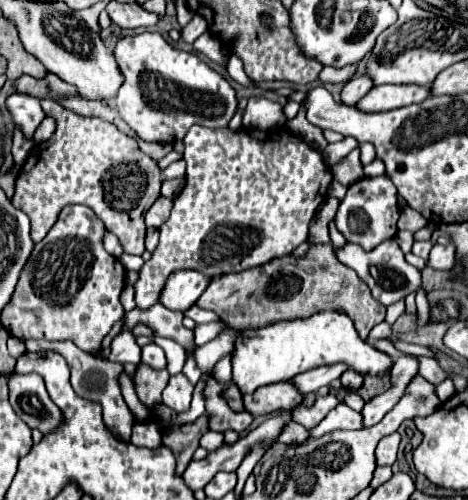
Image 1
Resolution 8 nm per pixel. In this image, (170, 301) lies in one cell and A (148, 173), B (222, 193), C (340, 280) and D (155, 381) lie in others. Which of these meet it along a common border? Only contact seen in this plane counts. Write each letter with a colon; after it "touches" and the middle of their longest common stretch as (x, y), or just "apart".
A: apart
B: touches (181, 270)
C: touches (204, 291)
D: apart

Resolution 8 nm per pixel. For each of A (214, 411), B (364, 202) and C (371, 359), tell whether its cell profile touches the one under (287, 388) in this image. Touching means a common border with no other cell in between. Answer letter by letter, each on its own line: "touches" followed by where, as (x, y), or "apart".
A: touches (249, 412)
B: apart
C: touches (266, 385)

